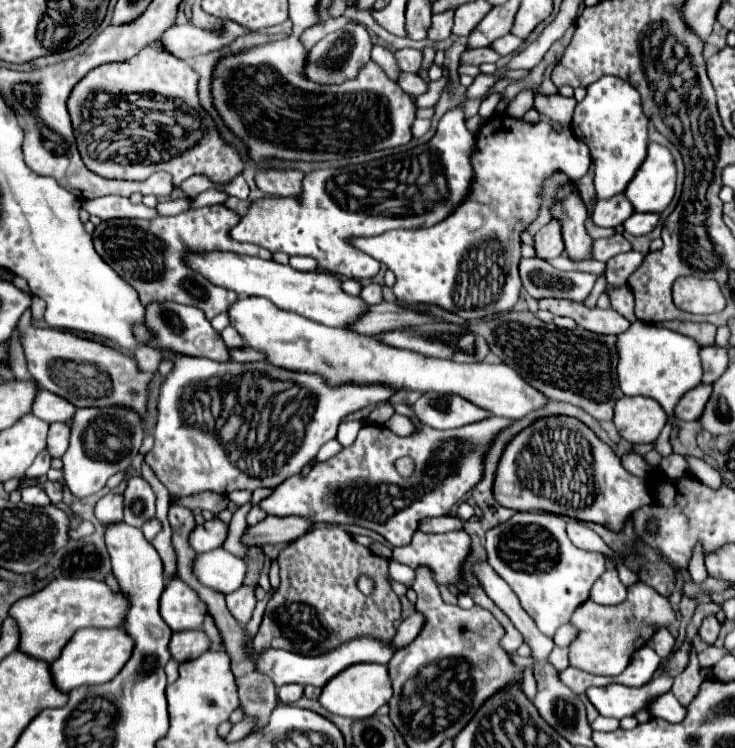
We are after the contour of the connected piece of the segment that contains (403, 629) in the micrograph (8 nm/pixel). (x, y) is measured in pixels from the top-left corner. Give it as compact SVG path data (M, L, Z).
M414 611L410 617L406 617L406 619L400 623L400 627L398 627L398 631L396 631L394 639L392 639L392 645L396 645L396 649L406 647L406 645L412 643L412 639L420 633L422 625L424 625L424 617Z

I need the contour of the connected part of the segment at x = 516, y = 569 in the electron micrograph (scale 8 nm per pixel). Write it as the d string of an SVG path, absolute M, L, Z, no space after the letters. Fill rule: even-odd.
M518 511L506 523L486 533L486 551L490 567L518 595L524 611L536 621L540 633L552 637L558 627L570 621L570 615L580 607L594 585L606 571L602 553L584 551L566 535L566 517L544 511Z

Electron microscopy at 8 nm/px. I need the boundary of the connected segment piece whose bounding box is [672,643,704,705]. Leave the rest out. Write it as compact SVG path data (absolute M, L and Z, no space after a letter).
M694 644L690 649L690 665L674 679L674 685L672 685L672 695L682 703L682 705L688 705L694 701L694 697L698 695L698 689L702 685L702 677L700 677L700 665L698 665L698 659L696 659L696 650Z

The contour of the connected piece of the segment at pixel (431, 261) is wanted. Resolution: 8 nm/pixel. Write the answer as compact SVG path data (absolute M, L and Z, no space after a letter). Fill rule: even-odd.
M508 115L490 117L480 133L476 135L476 151L472 157L476 179L468 199L444 221L434 227L422 227L416 231L396 229L386 231L376 237L354 239L354 247L366 255L378 259L396 275L394 295L406 305L414 303L434 303L458 317L470 319L490 319L498 313L510 311L520 295L522 283L518 277L520 261L520 231L530 225L538 215L538 193L540 183L552 171L560 169L570 179L578 181L588 171L588 147L570 129L554 129L550 121L540 121L536 125L512 119Z

